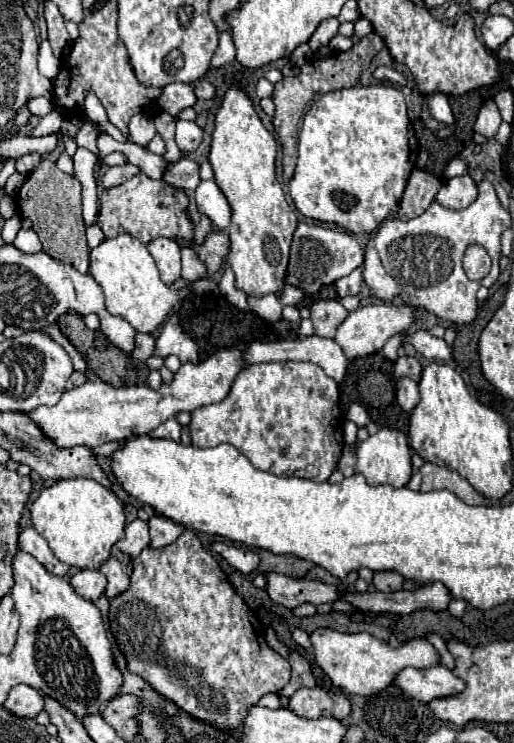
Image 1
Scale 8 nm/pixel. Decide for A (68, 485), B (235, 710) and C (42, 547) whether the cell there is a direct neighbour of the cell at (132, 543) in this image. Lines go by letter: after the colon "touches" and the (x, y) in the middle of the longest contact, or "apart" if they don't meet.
A: touches (123, 535)
B: touches (140, 552)
C: apart

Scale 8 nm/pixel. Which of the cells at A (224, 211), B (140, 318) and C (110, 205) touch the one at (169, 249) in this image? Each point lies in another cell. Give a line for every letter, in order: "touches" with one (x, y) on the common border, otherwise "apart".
A: apart
B: touches (156, 266)
C: touches (161, 236)

